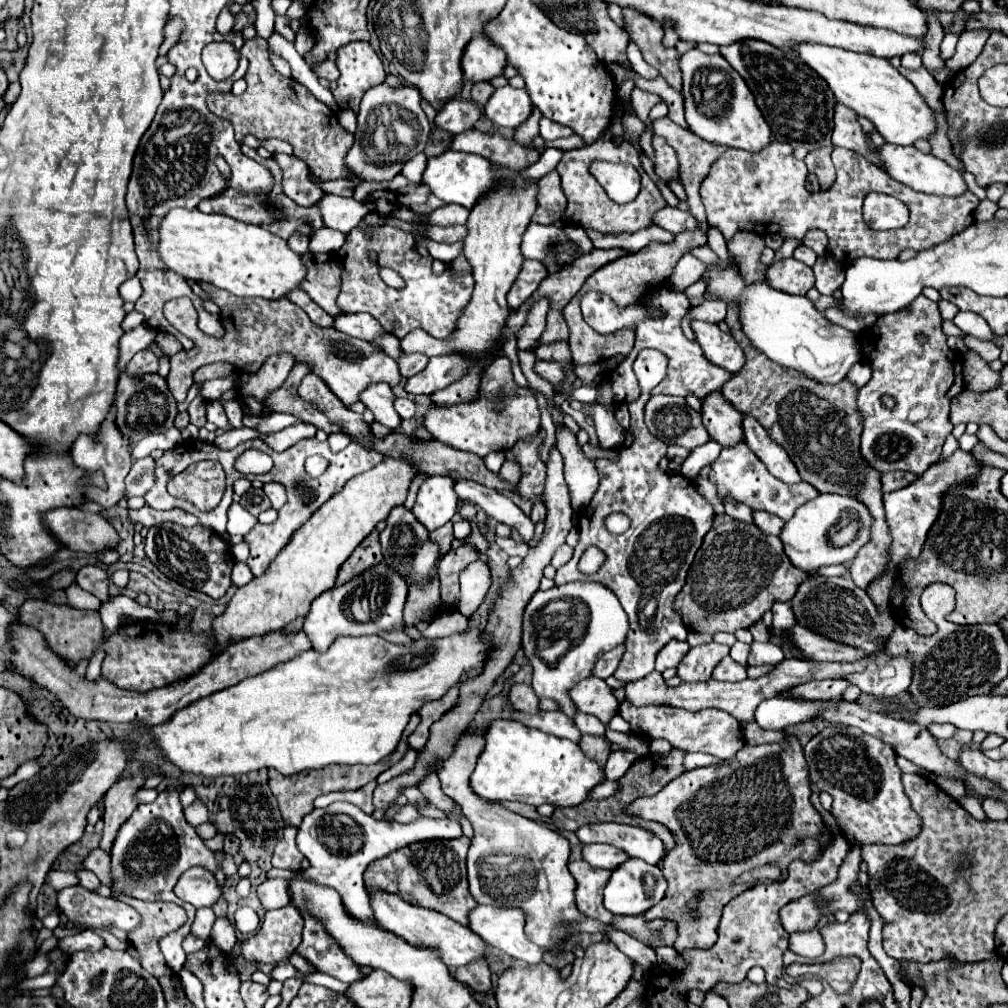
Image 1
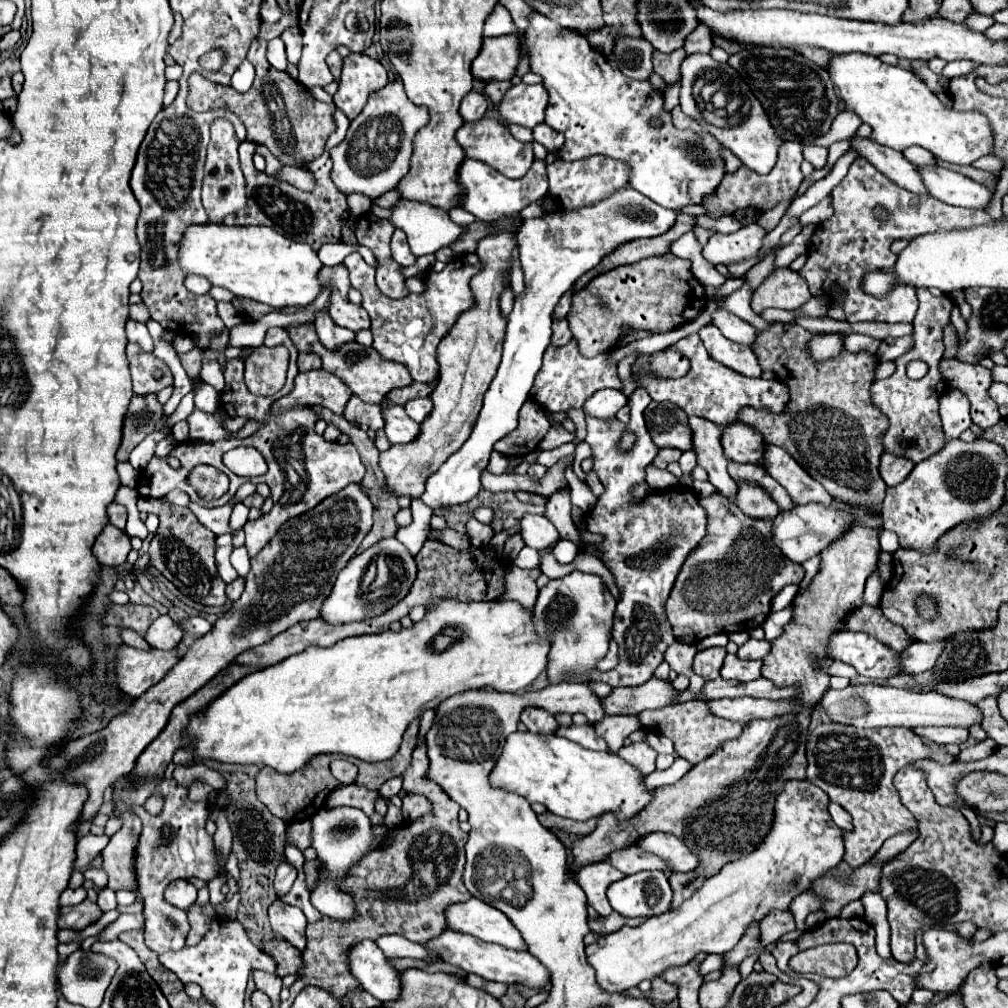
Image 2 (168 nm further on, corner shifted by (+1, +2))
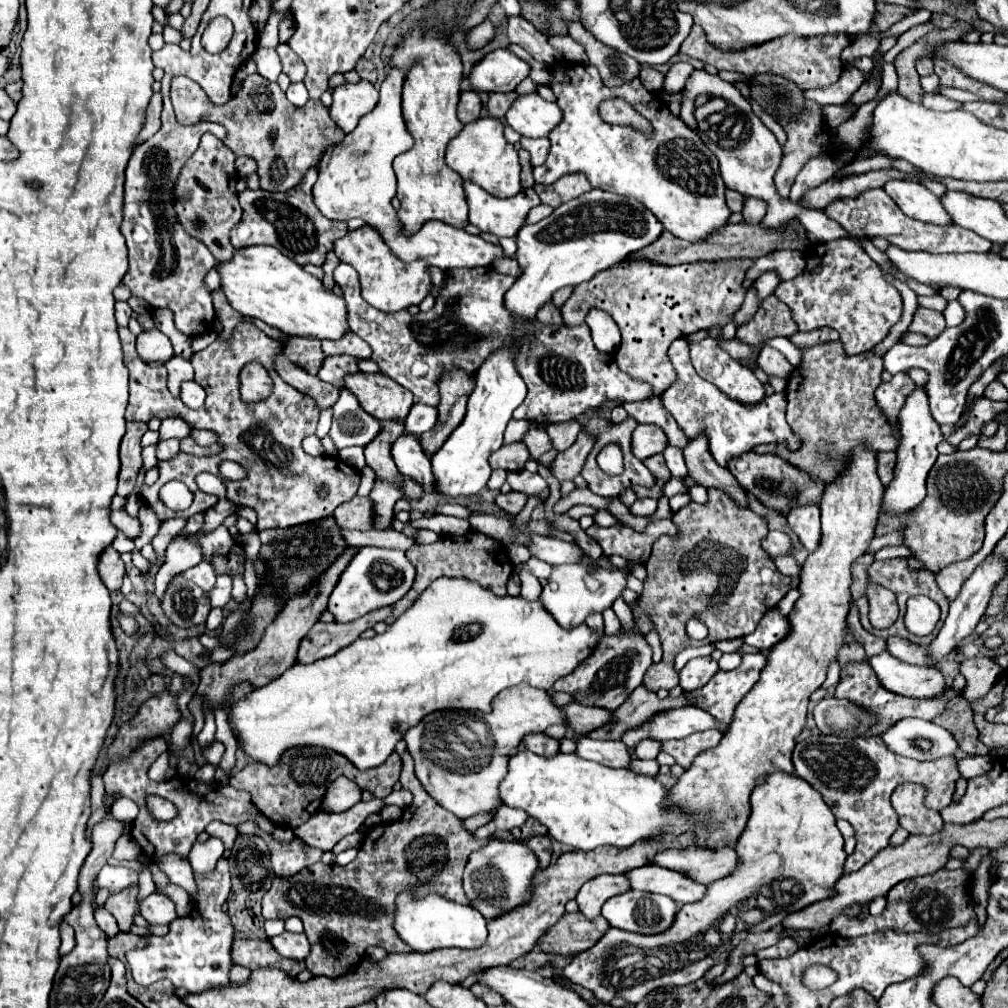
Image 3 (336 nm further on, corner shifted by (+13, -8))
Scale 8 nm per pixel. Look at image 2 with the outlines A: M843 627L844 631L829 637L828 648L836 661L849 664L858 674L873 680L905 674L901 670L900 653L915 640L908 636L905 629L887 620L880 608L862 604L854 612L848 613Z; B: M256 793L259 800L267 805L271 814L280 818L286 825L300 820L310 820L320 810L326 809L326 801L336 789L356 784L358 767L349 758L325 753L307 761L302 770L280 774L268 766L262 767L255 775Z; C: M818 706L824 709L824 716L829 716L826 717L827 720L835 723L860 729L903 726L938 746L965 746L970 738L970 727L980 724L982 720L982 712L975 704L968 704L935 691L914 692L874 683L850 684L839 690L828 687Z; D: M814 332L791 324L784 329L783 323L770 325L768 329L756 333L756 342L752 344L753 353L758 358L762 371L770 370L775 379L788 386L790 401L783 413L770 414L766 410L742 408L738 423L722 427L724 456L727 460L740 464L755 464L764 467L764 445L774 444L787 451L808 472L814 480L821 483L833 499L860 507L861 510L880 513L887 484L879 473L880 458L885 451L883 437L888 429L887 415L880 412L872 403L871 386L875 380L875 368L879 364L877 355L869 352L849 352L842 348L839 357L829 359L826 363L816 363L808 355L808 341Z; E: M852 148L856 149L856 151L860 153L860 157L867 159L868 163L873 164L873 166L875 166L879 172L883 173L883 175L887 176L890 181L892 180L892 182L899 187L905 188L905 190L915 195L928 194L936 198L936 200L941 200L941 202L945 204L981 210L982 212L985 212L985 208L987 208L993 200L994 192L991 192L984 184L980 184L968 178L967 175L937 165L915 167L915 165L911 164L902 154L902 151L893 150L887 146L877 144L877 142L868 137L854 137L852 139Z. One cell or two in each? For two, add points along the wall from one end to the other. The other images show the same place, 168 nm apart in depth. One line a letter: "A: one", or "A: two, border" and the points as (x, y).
A: two, border (845, 630), (864, 631), (900, 652)
B: two, border (340, 757), (334, 758), (329, 763), (330, 772), (338, 782), (338, 787)
C: two, border (912, 729), (917, 725), (962, 725), (969, 729)
D: two, border (740, 421), (756, 429), (766, 443)
E: two, border (918, 167), (918, 172), (929, 194)

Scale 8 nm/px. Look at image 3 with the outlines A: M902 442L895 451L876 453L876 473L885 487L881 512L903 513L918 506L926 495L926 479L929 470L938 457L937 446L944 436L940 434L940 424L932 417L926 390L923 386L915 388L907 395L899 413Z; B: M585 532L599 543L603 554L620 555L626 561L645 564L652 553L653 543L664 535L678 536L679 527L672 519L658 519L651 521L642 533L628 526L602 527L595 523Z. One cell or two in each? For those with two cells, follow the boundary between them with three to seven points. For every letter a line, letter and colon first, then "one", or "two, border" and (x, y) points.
A: two, border (894, 451), (896, 460), (893, 468), (893, 477), (886, 487)
B: one

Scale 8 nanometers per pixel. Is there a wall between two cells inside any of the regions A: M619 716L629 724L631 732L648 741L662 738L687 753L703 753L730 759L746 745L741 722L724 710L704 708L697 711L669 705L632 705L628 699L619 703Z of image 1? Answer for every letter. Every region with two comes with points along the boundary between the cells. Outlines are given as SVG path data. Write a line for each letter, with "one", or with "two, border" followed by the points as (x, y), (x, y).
A: one

